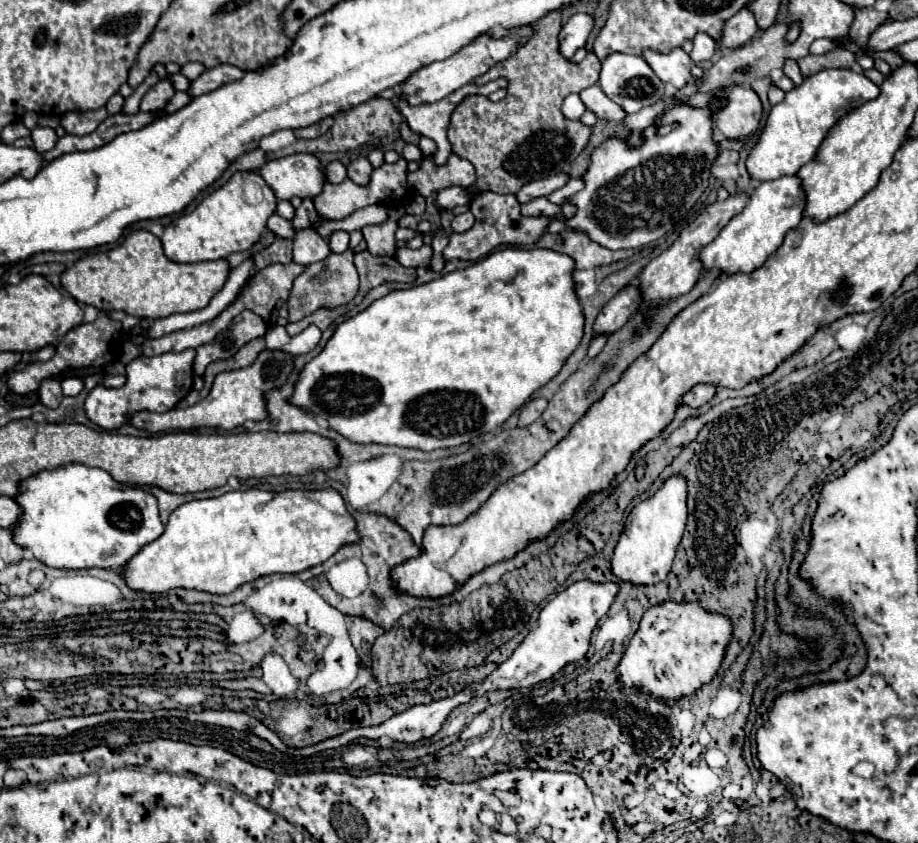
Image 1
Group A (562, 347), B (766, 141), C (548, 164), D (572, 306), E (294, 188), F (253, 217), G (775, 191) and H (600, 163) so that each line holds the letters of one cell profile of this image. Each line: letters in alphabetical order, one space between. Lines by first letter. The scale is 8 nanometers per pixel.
A D
B
C
E
F
G
H

